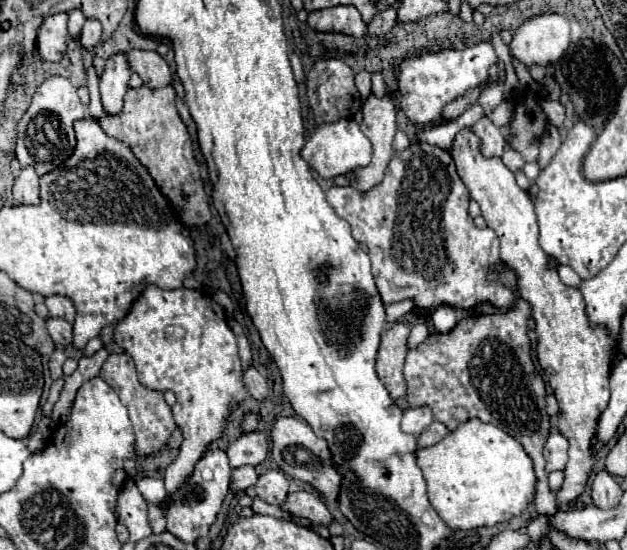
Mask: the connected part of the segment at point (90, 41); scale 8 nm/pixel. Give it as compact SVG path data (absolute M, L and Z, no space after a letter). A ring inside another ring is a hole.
M87 20L85 26L83 26L83 32L81 32L81 46L85 50L93 50L95 44L101 40L101 24L99 20Z

